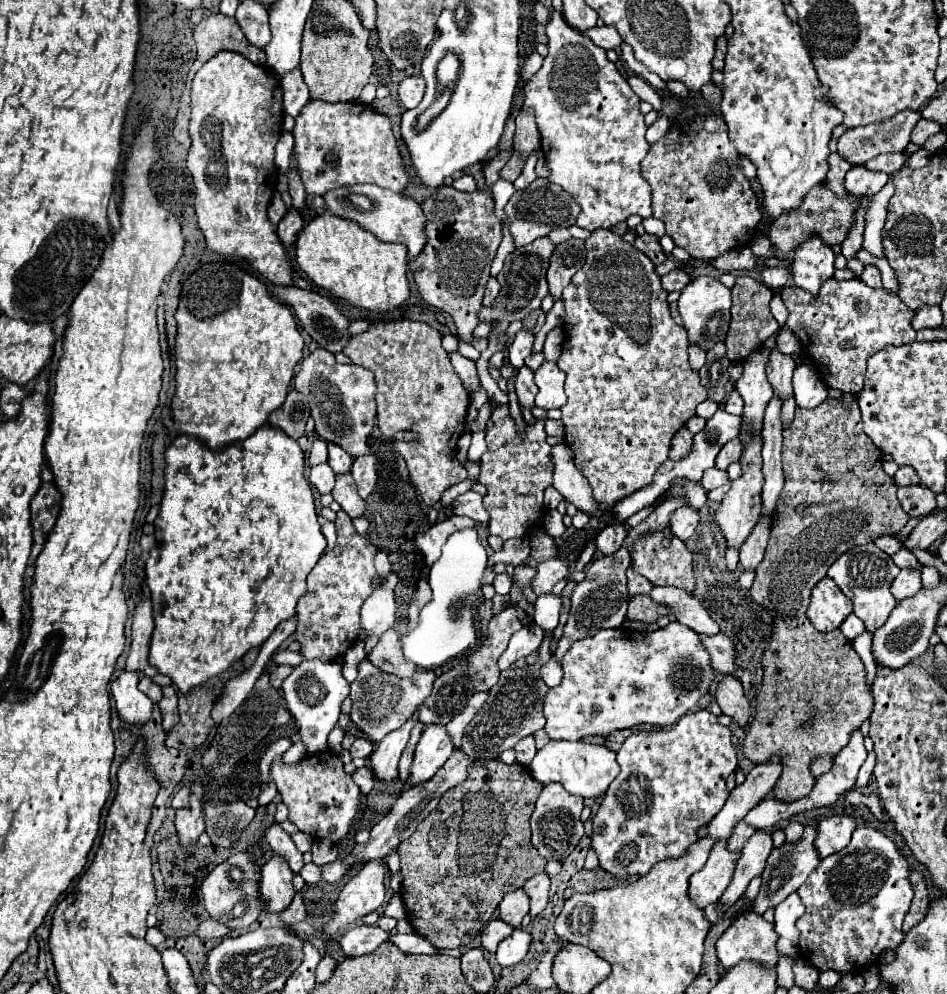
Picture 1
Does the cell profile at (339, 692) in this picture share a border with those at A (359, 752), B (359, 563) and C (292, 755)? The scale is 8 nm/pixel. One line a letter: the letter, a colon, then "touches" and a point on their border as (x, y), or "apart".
A: apart
B: touches (321, 660)
C: touches (304, 746)

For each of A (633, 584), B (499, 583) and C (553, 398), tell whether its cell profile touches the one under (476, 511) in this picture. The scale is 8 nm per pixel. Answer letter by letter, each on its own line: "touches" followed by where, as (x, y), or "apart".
A: apart
B: apart
C: apart

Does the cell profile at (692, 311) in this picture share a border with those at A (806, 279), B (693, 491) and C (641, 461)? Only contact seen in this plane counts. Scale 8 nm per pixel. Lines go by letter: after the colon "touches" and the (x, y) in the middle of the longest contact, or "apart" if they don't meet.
A: apart
B: apart
C: touches (686, 332)

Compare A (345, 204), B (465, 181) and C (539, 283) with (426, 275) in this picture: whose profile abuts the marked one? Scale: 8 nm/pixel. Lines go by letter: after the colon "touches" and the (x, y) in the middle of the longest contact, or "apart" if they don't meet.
A: touches (425, 233)
B: touches (462, 191)
C: touches (478, 313)

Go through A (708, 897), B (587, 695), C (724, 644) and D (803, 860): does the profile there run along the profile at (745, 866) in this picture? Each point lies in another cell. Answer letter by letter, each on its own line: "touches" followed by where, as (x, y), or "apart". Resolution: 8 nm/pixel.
A: touches (731, 878)
B: apart
C: apart
D: touches (766, 861)

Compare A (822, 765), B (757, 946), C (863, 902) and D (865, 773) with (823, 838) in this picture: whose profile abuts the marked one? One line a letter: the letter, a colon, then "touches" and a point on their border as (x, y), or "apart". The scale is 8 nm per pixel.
A: apart
B: apart
C: touches (841, 848)
D: apart

